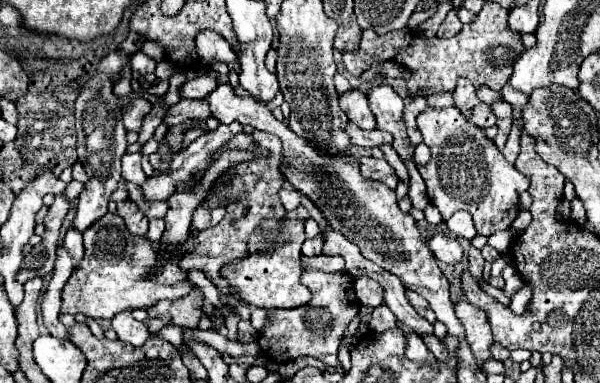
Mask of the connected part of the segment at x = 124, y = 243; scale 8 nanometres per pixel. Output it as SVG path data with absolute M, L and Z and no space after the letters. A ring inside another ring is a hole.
M118 217L110 219L110 223L98 231L96 225L92 225L84 233L84 249L86 253L80 267L74 269L62 289L62 315L84 313L92 319L112 319L116 313L128 309L146 309L156 305L160 299L174 301L196 289L196 285L188 281L176 283L172 287L156 283L150 271L146 271L146 267L156 265L156 251L146 237L130 235L124 227L124 221Z

